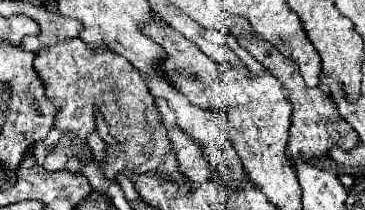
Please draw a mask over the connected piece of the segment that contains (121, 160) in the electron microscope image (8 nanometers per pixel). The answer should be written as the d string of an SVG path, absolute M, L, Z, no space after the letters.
M69 38L69 40L57 42L53 46L41 48L35 58L35 70L39 72L39 76L45 84L47 96L55 102L55 106L59 106L59 112L57 112L57 118L53 124L63 134L85 138L89 132L93 132L95 130L95 108L93 106L95 104L99 106L99 110L103 112L103 116L111 128L111 134L119 140L119 146L107 146L107 162L109 164L107 164L107 168L101 168L107 178L115 180L115 174L121 174L125 168L131 168L133 172L163 172L167 176L173 176L175 180L183 180L183 176L177 170L175 152L171 150L167 132L159 124L159 112L155 112L153 96L151 96L143 76L131 66L131 62L123 60L123 56L119 56L117 52L109 52L105 46L91 48L81 38Z

